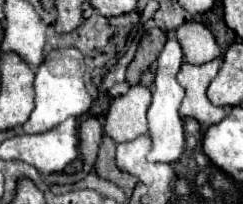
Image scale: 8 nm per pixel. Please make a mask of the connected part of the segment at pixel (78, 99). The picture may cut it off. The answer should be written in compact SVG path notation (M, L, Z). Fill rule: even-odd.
M77 48L53 50L45 56L35 76L35 110L31 118L23 124L23 130L27 134L47 132L71 116L79 118L81 114L85 114L91 108L93 98L89 96L85 88L83 72L85 72L85 62L83 62L83 54Z

